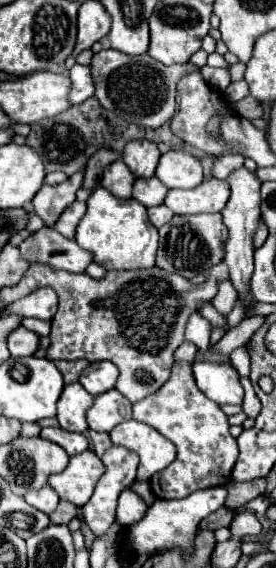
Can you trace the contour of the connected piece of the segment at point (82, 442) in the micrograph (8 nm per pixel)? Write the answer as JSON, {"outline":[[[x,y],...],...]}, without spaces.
{"outline":[[[46,427],[46,429],[42,429],[40,435],[44,439],[48,439],[48,441],[58,443],[68,455],[78,455],[78,453],[82,453],[82,451],[88,449],[88,439],[82,433],[68,433],[64,429]]]}

